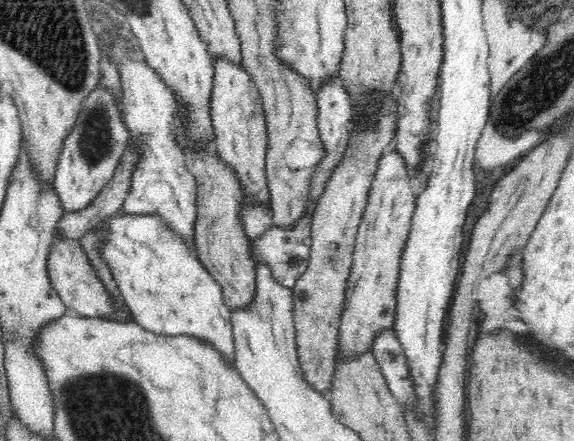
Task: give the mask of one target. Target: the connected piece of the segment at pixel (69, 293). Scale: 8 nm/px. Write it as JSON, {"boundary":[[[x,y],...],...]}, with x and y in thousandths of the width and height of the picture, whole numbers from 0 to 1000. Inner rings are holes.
{"boundary":[[[94,531],[80,601],[87,642],[117,701],[134,705],[148,721],[186,721],[199,710],[202,689],[197,689],[195,671],[171,635],[139,546]]]}

